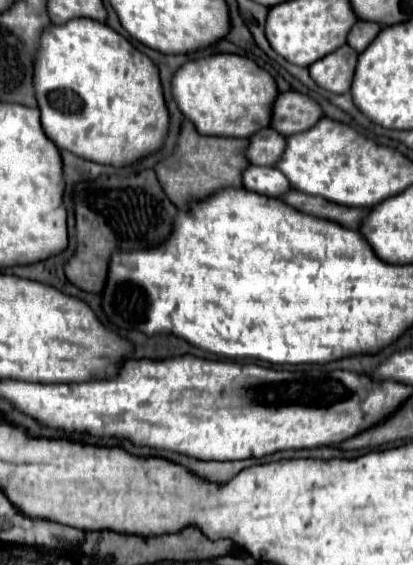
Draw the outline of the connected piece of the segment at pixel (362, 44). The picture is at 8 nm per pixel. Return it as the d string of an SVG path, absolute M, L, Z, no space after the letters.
M359 20L359 22L351 28L351 32L349 32L349 36L347 36L347 42L349 42L349 46L353 46L355 50L363 52L363 50L375 40L375 36L379 34L379 30L381 30L381 26L379 26L377 22Z

